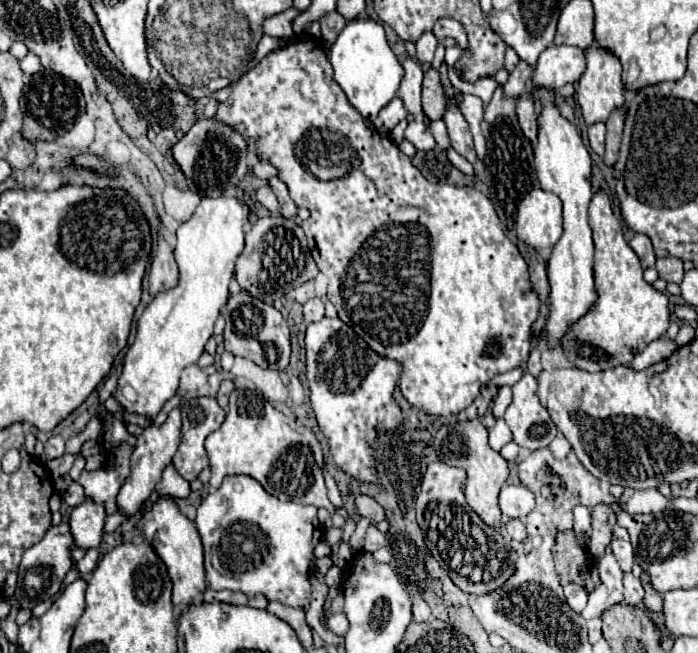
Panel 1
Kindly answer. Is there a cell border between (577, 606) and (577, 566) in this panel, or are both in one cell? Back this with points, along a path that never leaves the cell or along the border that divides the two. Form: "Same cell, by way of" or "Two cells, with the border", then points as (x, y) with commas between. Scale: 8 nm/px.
Two cells, with the border (563, 587), (569, 583), (579, 584), (580, 586), (582, 586), (582, 588), (584, 588), (584, 590), (586, 590), (586, 592), (589, 595)

